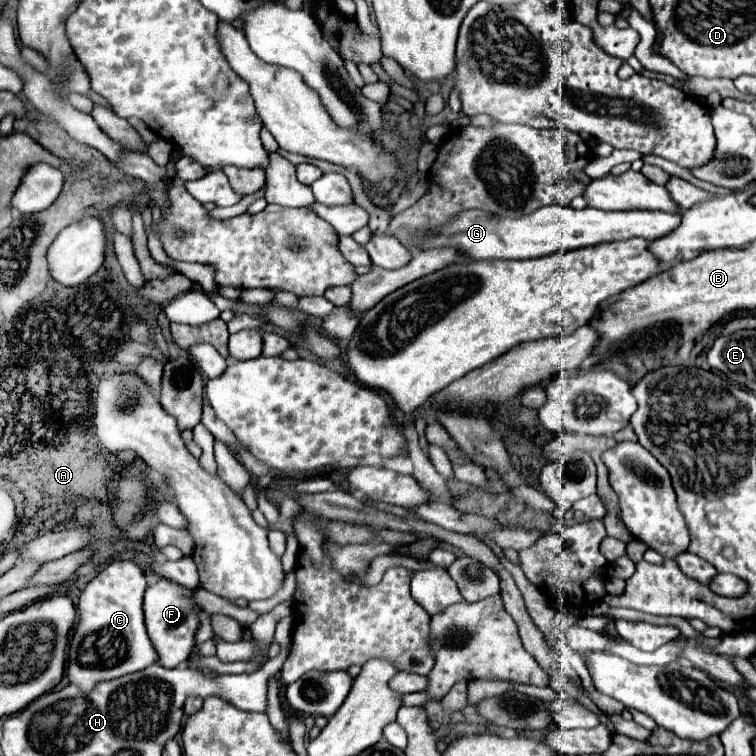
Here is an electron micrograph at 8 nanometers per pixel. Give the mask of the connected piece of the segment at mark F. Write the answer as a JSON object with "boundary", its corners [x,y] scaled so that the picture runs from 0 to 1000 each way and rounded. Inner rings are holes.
{"boundary":[[[210,766],[205,774],[194,776],[192,782],[192,795],[189,795],[189,808],[192,808],[192,829],[200,851],[205,853],[205,861],[210,864],[210,880],[221,885],[231,885],[247,874],[253,858],[255,858],[255,840],[263,829],[263,808],[261,800],[253,792],[255,782]]]}

